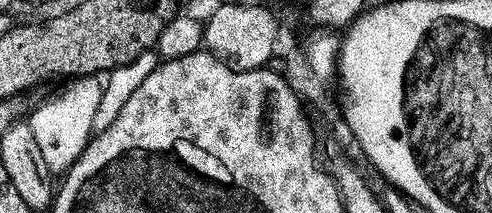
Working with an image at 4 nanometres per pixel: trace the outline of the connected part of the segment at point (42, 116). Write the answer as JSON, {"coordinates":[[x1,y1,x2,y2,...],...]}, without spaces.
{"coordinates":[[90,74,83,77,74,77,57,96,43,103,32,114,27,125,33,132,42,157,45,159,48,171,51,174,61,174,68,171,73,163,85,152,94,131,94,115,102,98,104,85,100,77]]}

